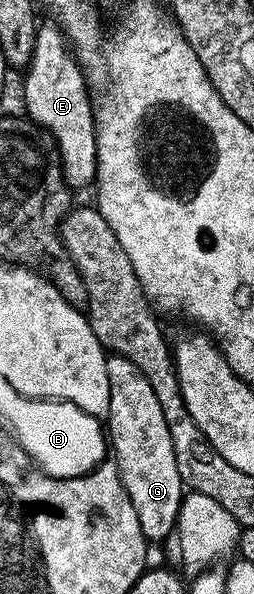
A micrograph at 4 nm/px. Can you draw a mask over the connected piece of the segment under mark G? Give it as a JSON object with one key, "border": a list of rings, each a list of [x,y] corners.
{"border":[[[112,354],[107,368],[111,382],[109,443],[113,448],[113,462],[119,469],[125,493],[129,493],[129,501],[133,501],[133,509],[137,509],[148,544],[163,545],[170,535],[172,538],[176,534],[185,498],[167,414],[153,385],[149,385],[145,373],[133,361]]]}

